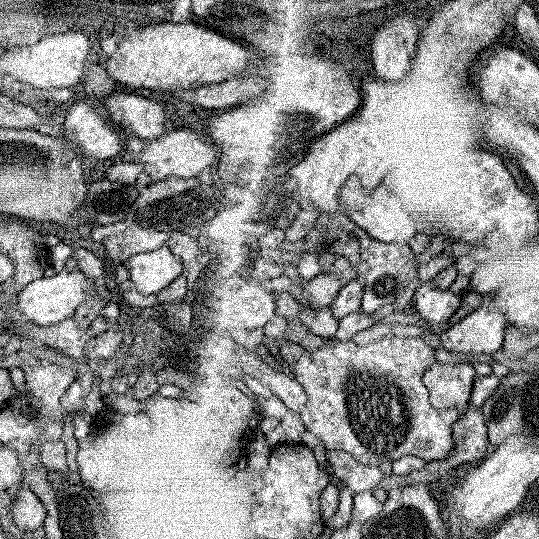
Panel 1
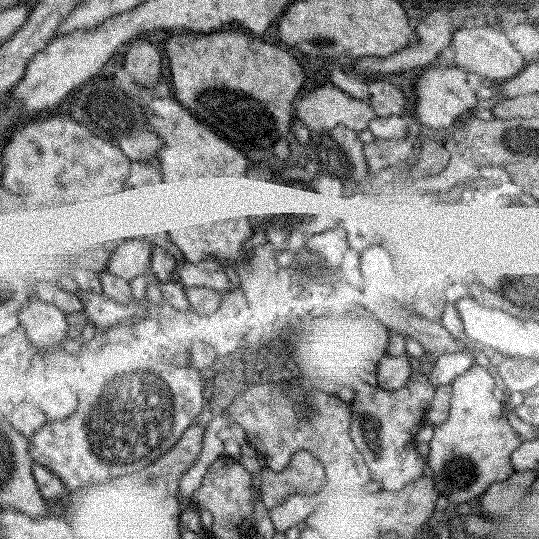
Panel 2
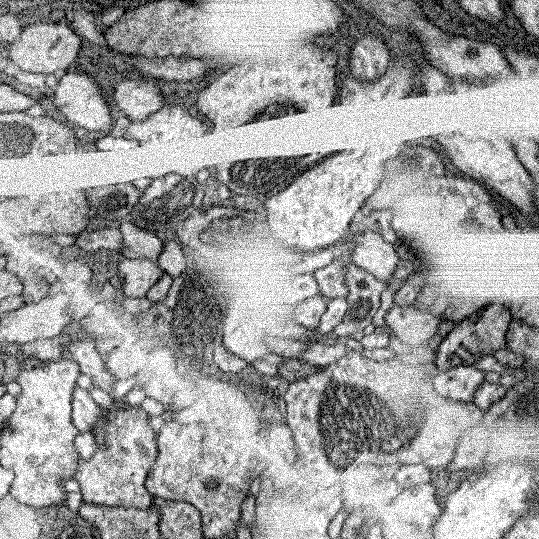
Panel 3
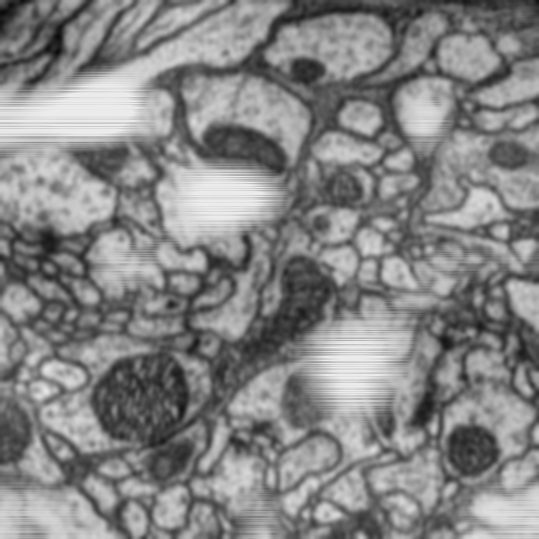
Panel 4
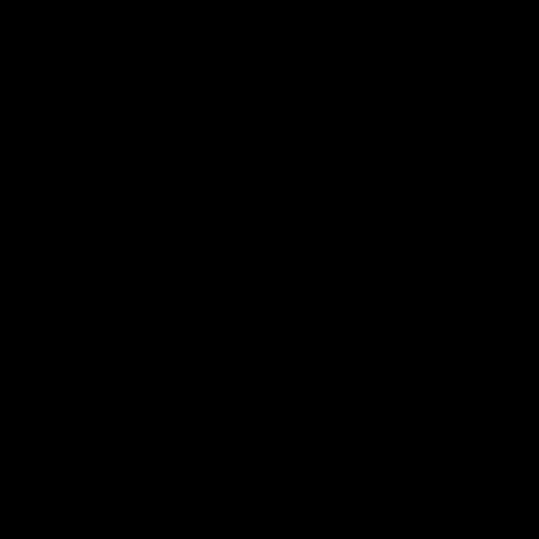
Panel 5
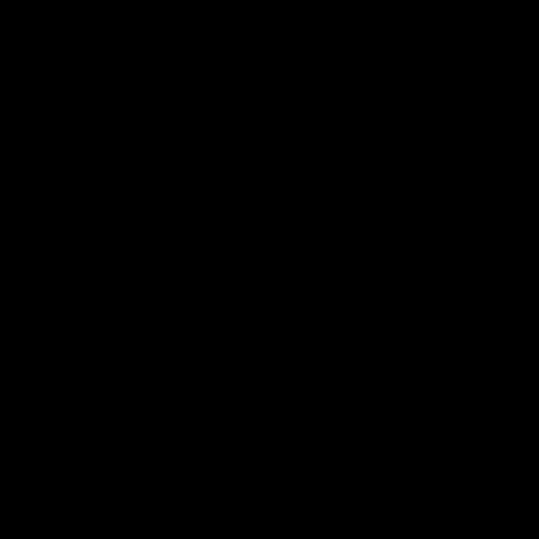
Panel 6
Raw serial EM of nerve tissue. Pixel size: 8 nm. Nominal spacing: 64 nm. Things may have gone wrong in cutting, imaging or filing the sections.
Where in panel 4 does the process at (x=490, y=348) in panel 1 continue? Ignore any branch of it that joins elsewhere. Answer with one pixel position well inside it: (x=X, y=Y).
(x=17, y=302)

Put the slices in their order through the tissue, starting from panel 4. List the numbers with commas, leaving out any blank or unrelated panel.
4, 2, 3, 1

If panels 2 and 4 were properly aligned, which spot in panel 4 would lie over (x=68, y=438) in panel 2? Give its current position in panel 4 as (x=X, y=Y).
(x=79, y=408)

